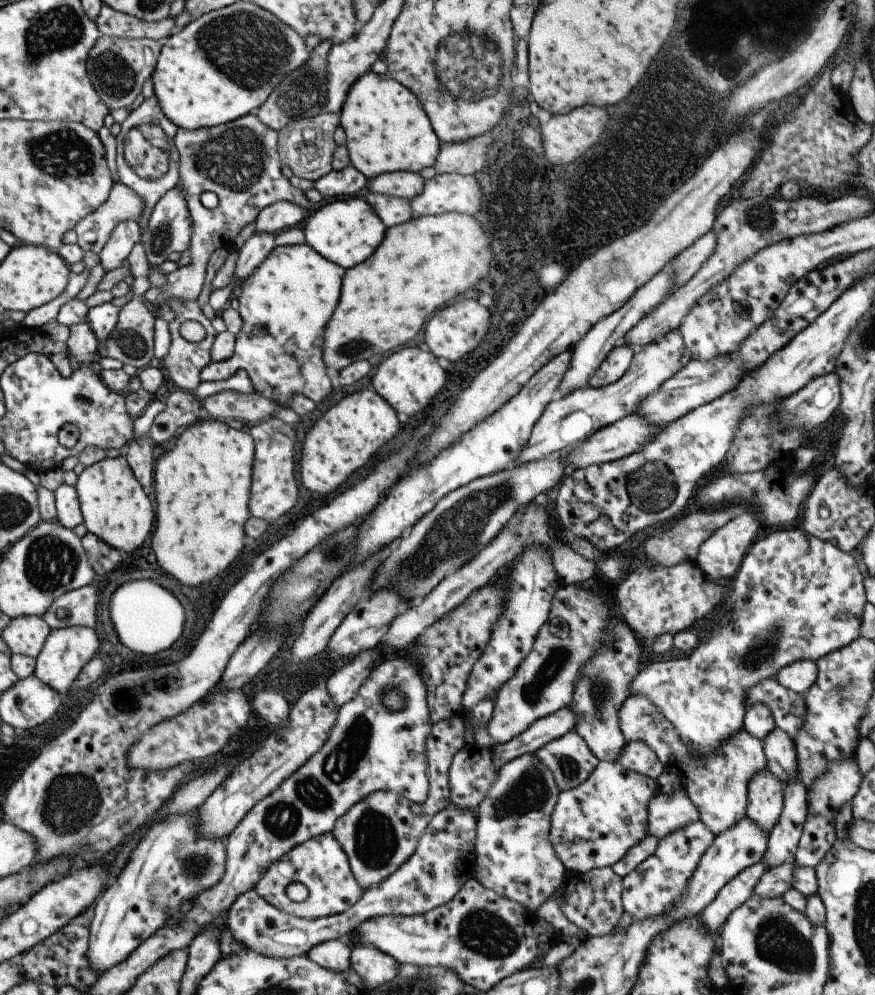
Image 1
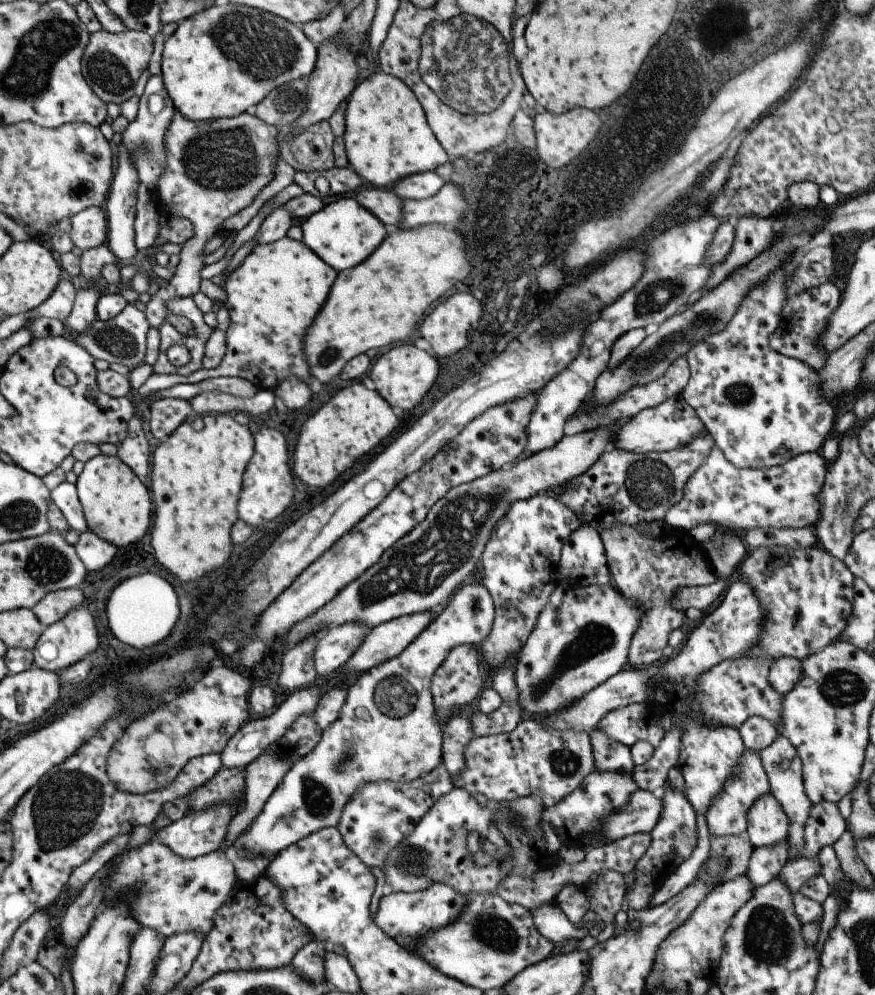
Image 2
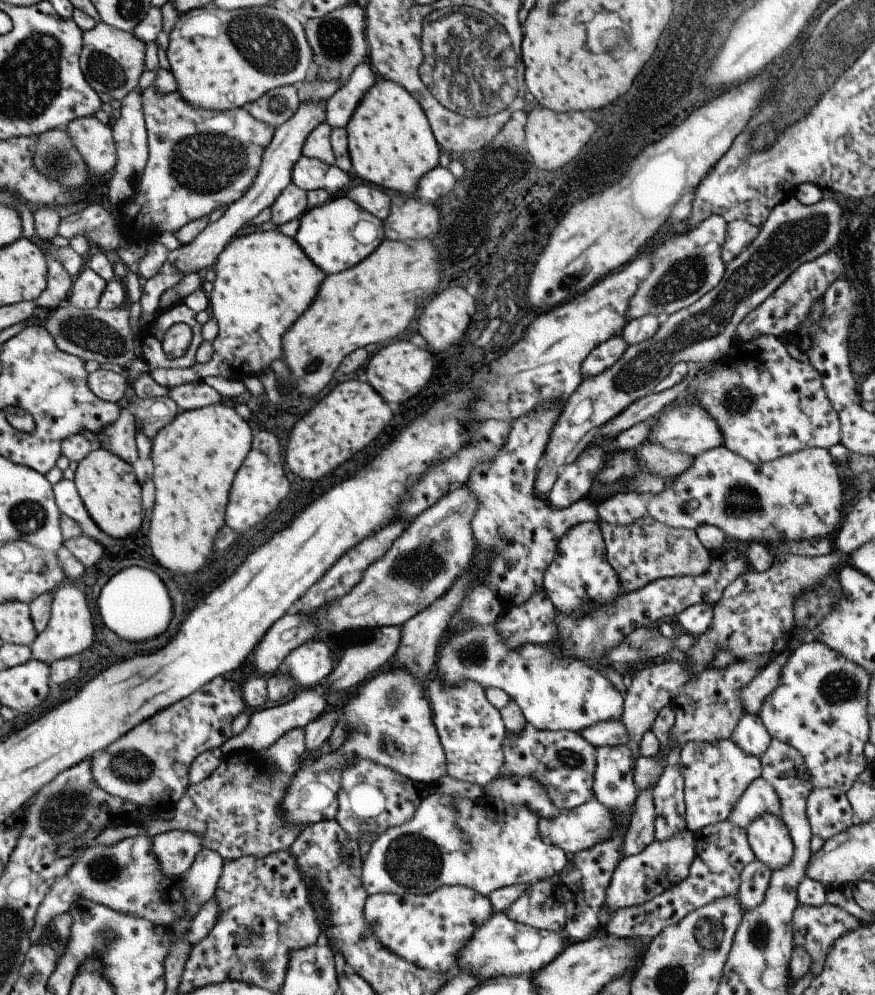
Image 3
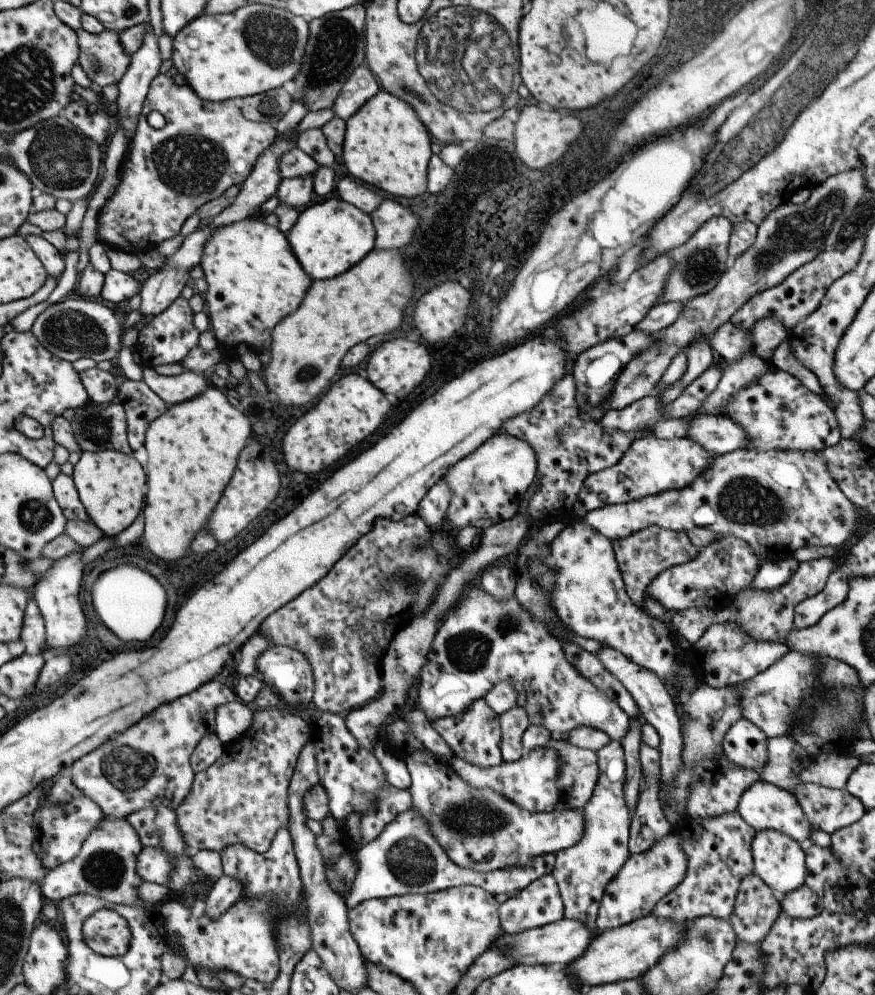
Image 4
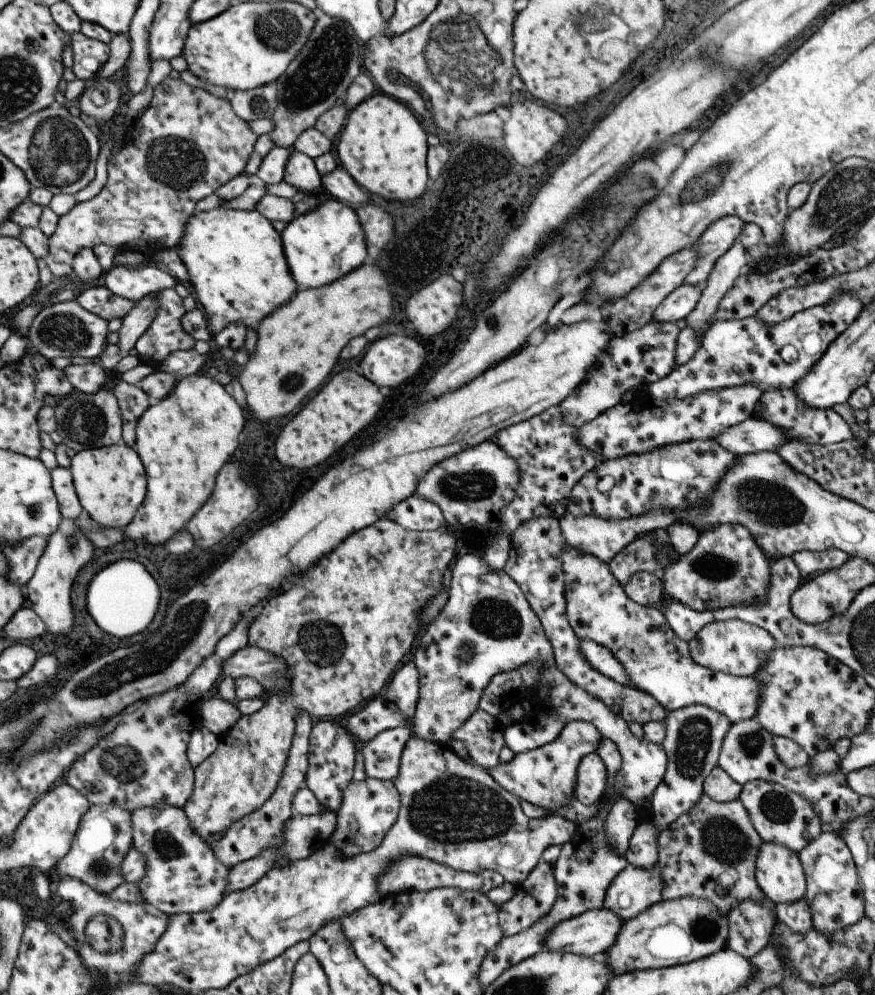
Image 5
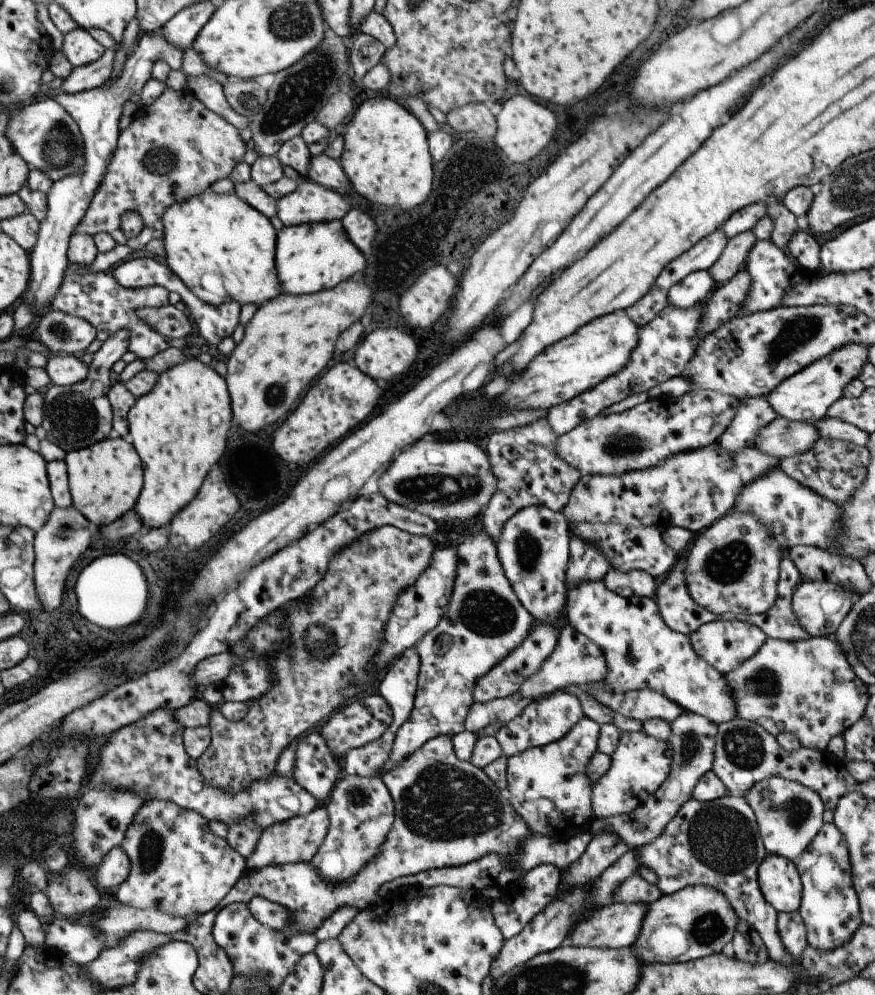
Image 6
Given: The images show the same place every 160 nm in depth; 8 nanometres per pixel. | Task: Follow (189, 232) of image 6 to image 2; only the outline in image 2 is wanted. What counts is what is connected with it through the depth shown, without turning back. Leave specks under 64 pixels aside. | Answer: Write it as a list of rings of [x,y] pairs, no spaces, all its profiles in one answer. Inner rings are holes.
[[[283,236],[276,242],[253,246],[251,252],[245,256],[235,270],[229,272],[225,282],[223,282],[222,290],[226,294],[226,301],[223,302],[223,306],[227,308],[229,326],[224,331],[225,354],[223,354],[221,362],[213,369],[200,369],[193,372],[193,374],[189,374],[186,378],[177,374],[152,373],[136,391],[143,398],[147,398],[150,393],[170,388],[175,384],[199,383],[212,377],[243,378],[252,383],[253,386],[260,387],[261,390],[265,388],[272,390],[281,380],[293,376],[297,380],[303,380],[309,387],[314,378],[311,378],[311,374],[307,370],[301,340],[305,336],[305,330],[313,322],[315,314],[323,306],[323,302],[329,294],[329,288],[333,284],[333,278],[335,278],[335,270],[331,266],[325,265],[325,262],[317,258],[301,241],[296,242],[287,238],[287,236]]]

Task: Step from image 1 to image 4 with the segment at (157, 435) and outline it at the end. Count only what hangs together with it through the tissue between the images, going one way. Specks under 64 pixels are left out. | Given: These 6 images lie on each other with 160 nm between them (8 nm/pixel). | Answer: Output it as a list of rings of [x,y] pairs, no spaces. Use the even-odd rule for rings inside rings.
[[[128,379],[117,388],[114,403],[118,403],[126,417],[126,442],[133,452],[143,447],[147,426],[165,412],[165,404],[142,381]]]

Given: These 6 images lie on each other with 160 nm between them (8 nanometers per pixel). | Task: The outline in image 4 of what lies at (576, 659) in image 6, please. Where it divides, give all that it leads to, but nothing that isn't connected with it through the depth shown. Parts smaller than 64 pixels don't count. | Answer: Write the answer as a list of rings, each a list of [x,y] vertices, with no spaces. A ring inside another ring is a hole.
[[[602,645],[599,648],[599,652],[595,652],[595,658],[629,692],[629,695],[633,698],[635,704],[637,704],[637,708],[639,708],[643,722],[655,728],[660,741],[656,749],[661,776],[658,786],[667,786],[673,780],[673,776],[679,772],[677,768],[681,768],[681,736],[675,704],[673,704],[673,693],[666,685],[661,684],[659,678],[655,678],[653,672],[647,672],[645,668],[633,664],[623,654],[611,648]]]

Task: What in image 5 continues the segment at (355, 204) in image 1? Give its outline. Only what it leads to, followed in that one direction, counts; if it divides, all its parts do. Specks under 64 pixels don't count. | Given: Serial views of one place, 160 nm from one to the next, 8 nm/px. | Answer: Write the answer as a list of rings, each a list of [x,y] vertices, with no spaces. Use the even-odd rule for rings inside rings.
[[[336,200],[319,202],[314,209],[293,217],[280,232],[283,252],[298,290],[325,286],[365,260],[365,242],[356,212]]]

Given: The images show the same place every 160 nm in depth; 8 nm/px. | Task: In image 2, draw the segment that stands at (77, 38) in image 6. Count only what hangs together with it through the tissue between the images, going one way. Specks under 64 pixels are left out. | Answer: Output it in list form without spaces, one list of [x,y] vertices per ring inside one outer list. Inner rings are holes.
[[[142,31],[93,32],[81,54],[81,72],[87,86],[103,103],[120,105],[132,96],[133,88],[143,70],[147,69],[153,49],[152,37]]]

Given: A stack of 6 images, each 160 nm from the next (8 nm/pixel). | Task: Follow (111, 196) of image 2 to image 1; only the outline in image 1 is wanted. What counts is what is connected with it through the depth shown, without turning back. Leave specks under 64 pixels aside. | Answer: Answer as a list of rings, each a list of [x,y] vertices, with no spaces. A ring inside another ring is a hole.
[[[123,220],[115,224],[111,235],[98,253],[105,273],[117,266],[122,266],[123,260],[128,259],[133,244],[137,244],[139,240],[139,226],[133,220]]]

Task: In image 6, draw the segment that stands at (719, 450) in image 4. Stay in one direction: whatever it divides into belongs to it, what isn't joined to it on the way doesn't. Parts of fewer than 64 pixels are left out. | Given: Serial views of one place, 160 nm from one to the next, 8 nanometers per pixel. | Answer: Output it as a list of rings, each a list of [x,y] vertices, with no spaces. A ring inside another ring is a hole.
[[[775,417],[758,430],[751,447],[780,459],[804,453],[817,437],[812,424]]]

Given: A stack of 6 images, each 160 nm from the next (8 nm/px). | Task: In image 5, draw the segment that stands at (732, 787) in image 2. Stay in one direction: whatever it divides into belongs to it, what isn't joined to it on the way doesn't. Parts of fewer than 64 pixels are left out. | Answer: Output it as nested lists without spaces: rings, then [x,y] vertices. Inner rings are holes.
[[[761,779],[747,781],[741,786],[738,799],[747,811],[755,832],[763,842],[780,844],[794,853],[798,853],[821,833],[820,820],[810,803],[780,784]]]

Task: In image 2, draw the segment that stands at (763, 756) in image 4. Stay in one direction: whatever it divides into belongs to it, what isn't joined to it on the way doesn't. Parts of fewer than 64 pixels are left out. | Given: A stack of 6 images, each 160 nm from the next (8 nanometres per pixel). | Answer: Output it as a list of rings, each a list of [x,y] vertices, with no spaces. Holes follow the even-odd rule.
[[[752,716],[746,718],[737,728],[745,749],[758,753],[778,734],[771,720]]]

